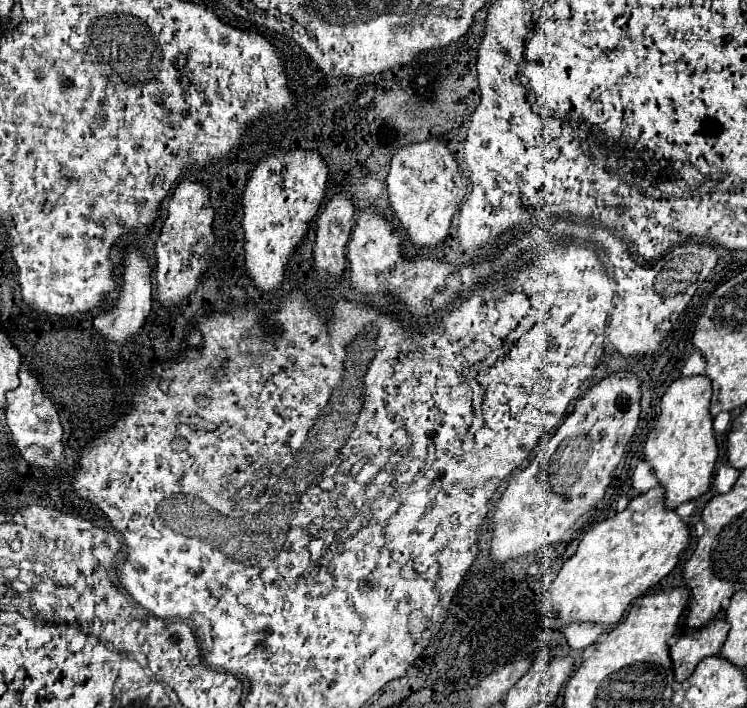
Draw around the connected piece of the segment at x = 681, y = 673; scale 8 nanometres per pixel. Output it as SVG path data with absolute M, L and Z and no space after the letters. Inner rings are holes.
M713 620L707 626L683 634L671 648L669 648L669 658L673 662L673 674L677 682L687 680L697 662L709 656L717 656L725 638L729 632L729 622L727 620Z

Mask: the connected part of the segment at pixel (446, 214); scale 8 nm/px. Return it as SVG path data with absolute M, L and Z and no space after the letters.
M425 140L407 144L395 152L389 166L387 190L395 218L411 242L415 246L437 246L449 234L451 218L467 192L467 180L443 142Z

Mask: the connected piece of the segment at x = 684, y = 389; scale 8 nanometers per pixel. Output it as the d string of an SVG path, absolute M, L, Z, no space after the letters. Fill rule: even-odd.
M705 376L675 380L661 398L661 412L655 428L647 436L643 458L653 470L659 486L665 490L665 508L675 510L687 500L703 496L711 488L719 448L713 436L713 418L709 414L711 384Z

